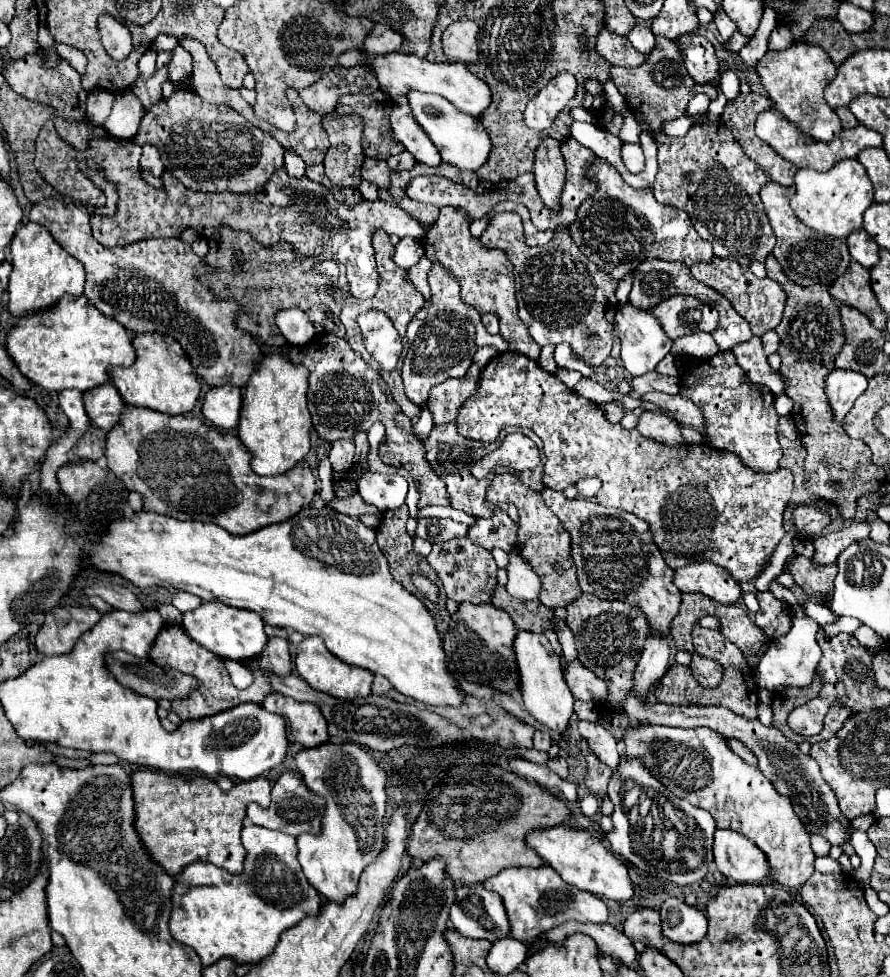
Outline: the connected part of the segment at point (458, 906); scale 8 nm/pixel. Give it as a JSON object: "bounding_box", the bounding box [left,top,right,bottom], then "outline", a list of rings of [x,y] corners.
{"bounding_box":[449,884,511,942],"outline":[[[481,884],[457,888],[457,900],[449,914],[455,930],[465,938],[497,942],[511,936],[507,912],[499,894],[485,890]]]}

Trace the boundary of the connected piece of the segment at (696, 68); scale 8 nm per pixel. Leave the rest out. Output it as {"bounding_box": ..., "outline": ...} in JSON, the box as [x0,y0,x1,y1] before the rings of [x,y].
{"bounding_box":[679,34,719,84],"outline":[[[687,34],[679,38],[685,68],[691,78],[695,78],[697,84],[711,84],[719,78],[719,58],[715,56],[715,50],[711,42],[705,36],[699,34]]]}

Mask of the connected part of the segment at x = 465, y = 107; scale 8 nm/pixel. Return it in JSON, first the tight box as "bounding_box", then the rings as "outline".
{"bounding_box":[363,52,491,116],"outline":[[[393,52],[393,54],[385,54],[385,56],[367,54],[367,60],[363,60],[363,64],[373,68],[373,72],[377,74],[377,80],[381,84],[381,90],[387,92],[389,96],[407,94],[411,90],[439,94],[439,96],[447,98],[455,108],[459,108],[461,112],[465,112],[469,116],[479,116],[491,104],[491,90],[487,88],[487,84],[483,80],[479,80],[473,72],[469,72],[465,64],[459,64],[459,62],[433,64],[425,58]]]}

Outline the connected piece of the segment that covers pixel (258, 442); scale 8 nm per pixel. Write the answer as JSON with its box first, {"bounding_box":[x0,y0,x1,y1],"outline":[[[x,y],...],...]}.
{"bounding_box":[239,354,311,476],"outline":[[[265,354],[257,362],[257,370],[249,376],[245,392],[243,392],[243,402],[241,402],[241,418],[239,418],[239,438],[243,444],[249,448],[253,454],[251,468],[259,476],[275,476],[275,474],[285,474],[295,466],[299,460],[305,458],[305,454],[311,450],[309,434],[311,434],[311,414],[307,410],[307,378],[309,370],[289,362],[281,354]]]}

